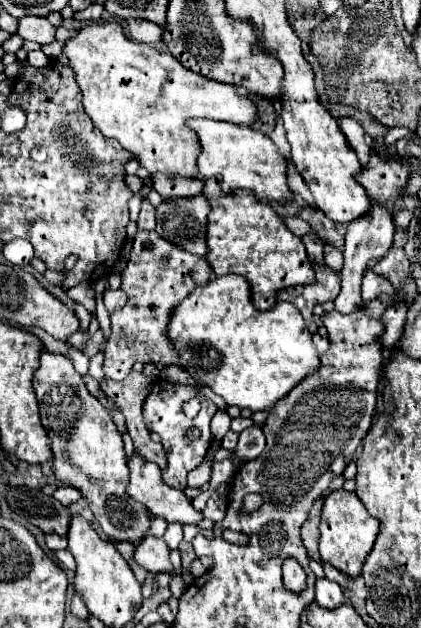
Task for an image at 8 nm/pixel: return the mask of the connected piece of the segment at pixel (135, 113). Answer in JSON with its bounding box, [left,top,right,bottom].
[63,22,255,176]

